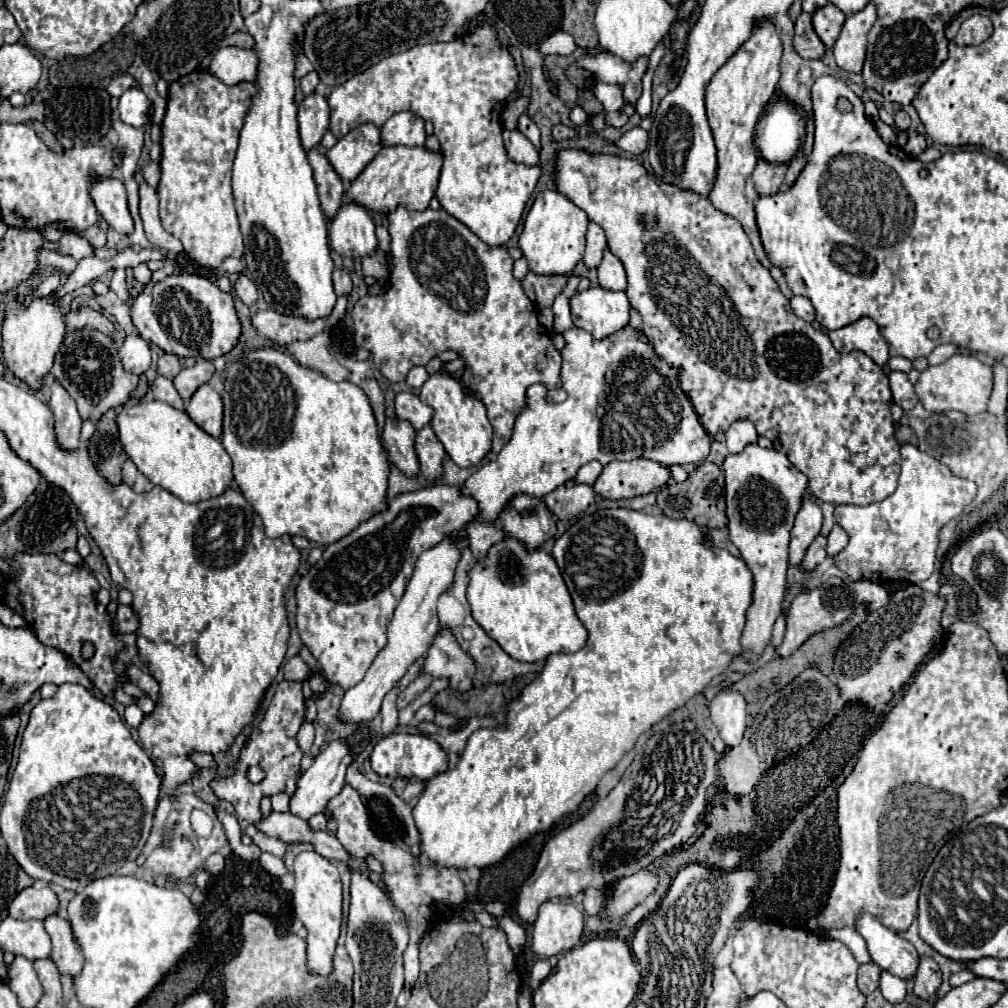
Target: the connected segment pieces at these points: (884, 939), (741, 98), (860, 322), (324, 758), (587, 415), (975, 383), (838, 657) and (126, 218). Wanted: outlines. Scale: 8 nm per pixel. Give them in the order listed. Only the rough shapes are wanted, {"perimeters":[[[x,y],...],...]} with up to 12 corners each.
{"perimeters":[[[873,915],[857,931],[871,959],[901,979],[913,979],[917,949]],[[773,23],[715,73],[705,93],[717,145],[709,201],[743,225],[755,223],[755,125],[779,81]],[[871,317],[827,331],[837,351],[863,351],[879,367],[889,347]],[[337,739],[299,777],[289,813],[307,819],[341,793],[351,753]],[[563,333],[461,487],[493,523],[593,459],[701,463],[709,435],[641,333]],[[971,355],[927,367],[915,393],[931,413],[987,409],[993,371]],[[895,591],[835,653],[847,701],[881,713],[941,641],[945,597]],[[119,179],[97,181],[95,207],[121,235],[133,233],[127,191]]]}

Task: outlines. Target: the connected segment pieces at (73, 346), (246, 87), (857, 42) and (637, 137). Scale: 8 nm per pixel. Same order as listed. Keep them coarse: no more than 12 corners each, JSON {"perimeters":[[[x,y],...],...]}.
{"perimeters":[[[97,329],[63,339],[49,375],[97,423],[139,383]],[[253,83],[169,85],[161,221],[201,267],[245,251],[231,187]],[[869,3],[847,17],[833,47],[837,65],[861,73],[867,33],[877,17]],[[633,127],[615,141],[623,151],[641,155],[647,131]]]}

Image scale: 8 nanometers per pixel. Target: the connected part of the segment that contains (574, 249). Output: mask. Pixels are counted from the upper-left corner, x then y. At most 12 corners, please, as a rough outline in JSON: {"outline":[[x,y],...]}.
{"outline":[[559,191],[537,195],[519,249],[537,275],[583,259],[587,213]]}

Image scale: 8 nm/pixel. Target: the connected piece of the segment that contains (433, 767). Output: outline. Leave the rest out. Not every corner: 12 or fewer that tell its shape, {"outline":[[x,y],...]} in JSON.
{"outline":[[389,735],[371,753],[379,777],[427,781],[447,753],[427,735]]}

